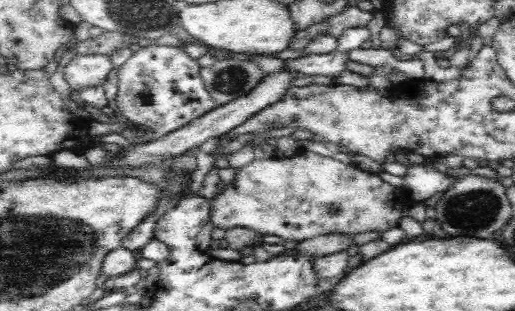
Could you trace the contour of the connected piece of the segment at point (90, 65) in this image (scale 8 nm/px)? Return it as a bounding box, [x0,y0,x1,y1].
[64,53,113,91]

